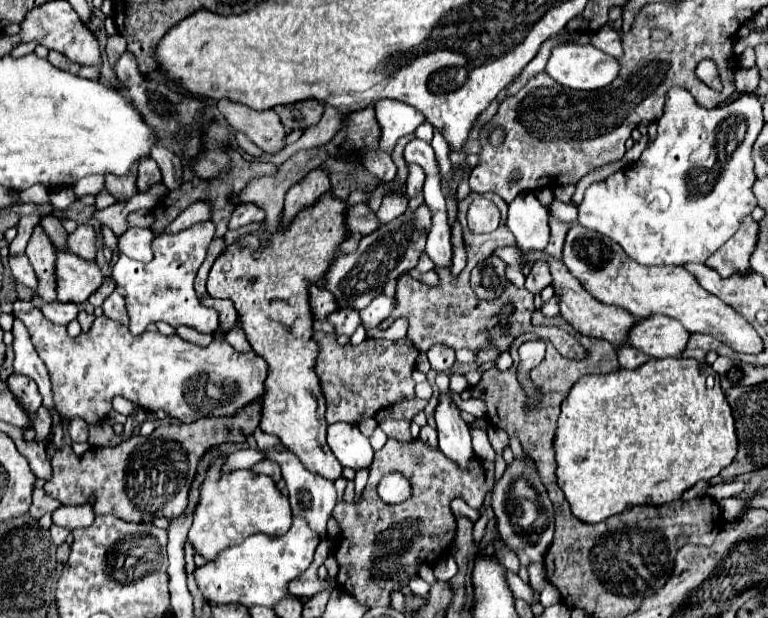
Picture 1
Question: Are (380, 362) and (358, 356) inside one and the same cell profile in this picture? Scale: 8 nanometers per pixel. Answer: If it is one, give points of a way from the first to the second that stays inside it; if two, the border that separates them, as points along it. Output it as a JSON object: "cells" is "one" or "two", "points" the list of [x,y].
{"cells":"one","points":[[368,369]]}

